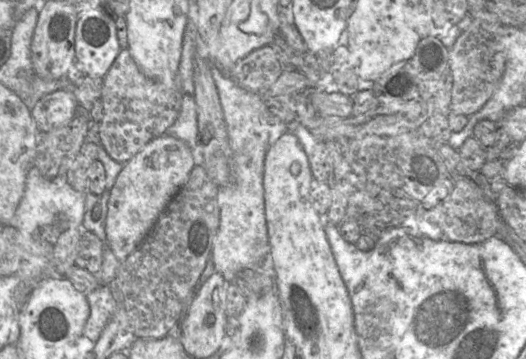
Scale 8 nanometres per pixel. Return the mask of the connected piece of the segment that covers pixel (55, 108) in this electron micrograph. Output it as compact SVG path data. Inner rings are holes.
M74 87L43 96L31 109L38 132L49 132L67 125L75 117L77 105Z

